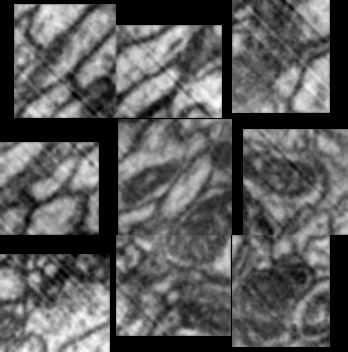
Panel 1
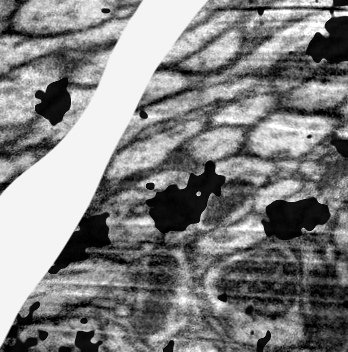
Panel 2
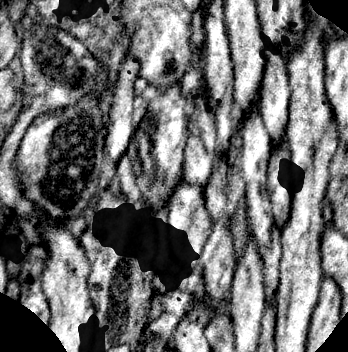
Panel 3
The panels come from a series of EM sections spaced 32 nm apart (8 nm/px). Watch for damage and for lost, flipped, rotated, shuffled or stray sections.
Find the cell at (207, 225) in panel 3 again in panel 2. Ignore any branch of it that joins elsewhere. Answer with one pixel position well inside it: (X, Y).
(287, 135)

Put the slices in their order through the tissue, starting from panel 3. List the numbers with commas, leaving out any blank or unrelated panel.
3, 1, 2

